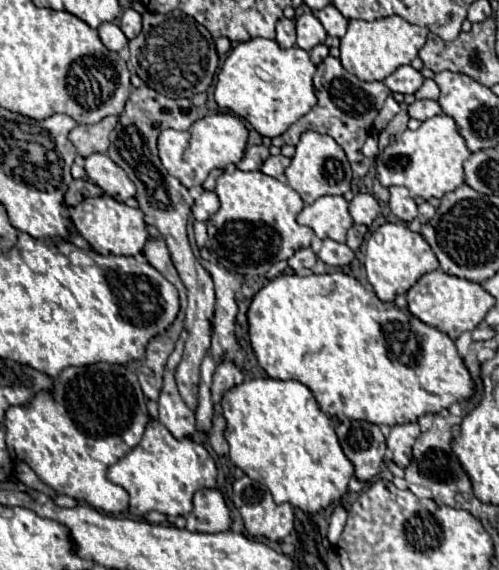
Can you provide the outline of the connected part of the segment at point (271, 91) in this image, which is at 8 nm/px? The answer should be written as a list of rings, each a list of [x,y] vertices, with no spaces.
[[[254,38],[236,44],[216,80],[214,98],[218,106],[232,110],[236,116],[248,120],[256,132],[268,138],[284,134],[300,116],[312,110],[316,104],[316,94],[312,78],[316,66],[302,48],[280,48],[276,40]]]

